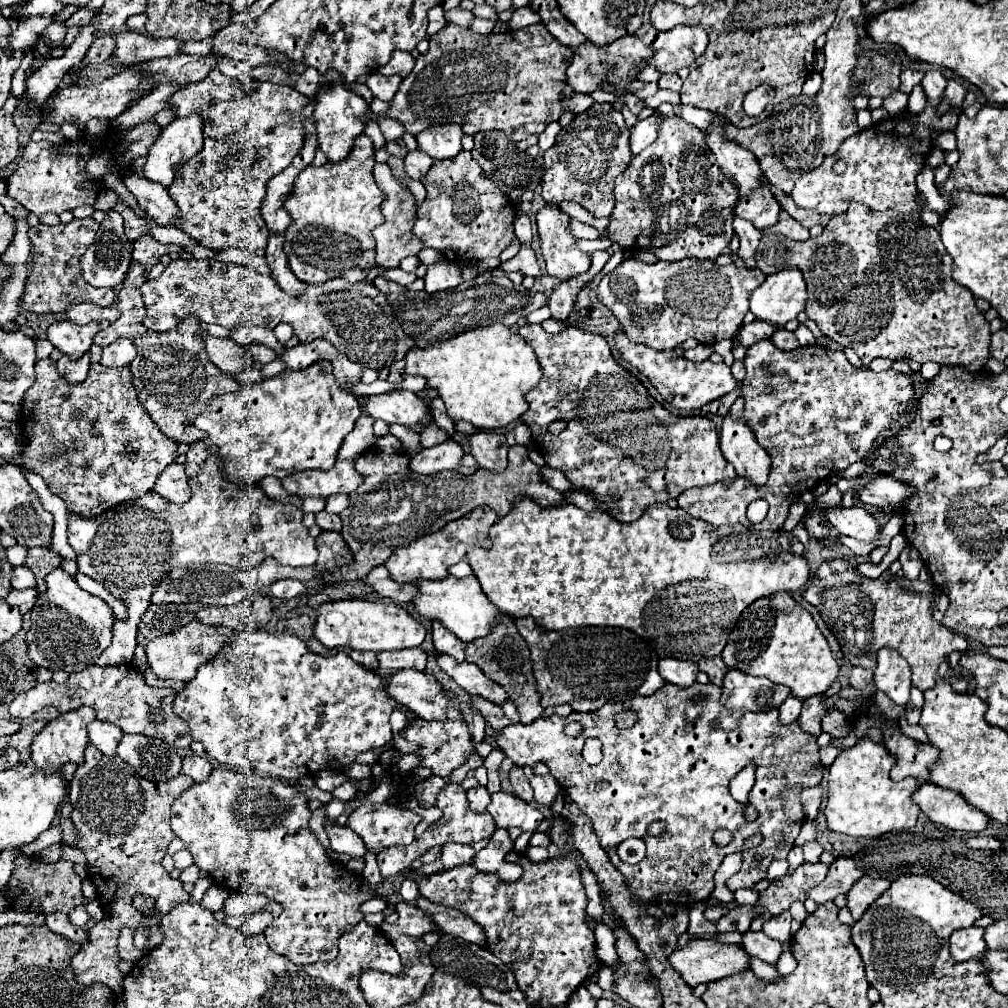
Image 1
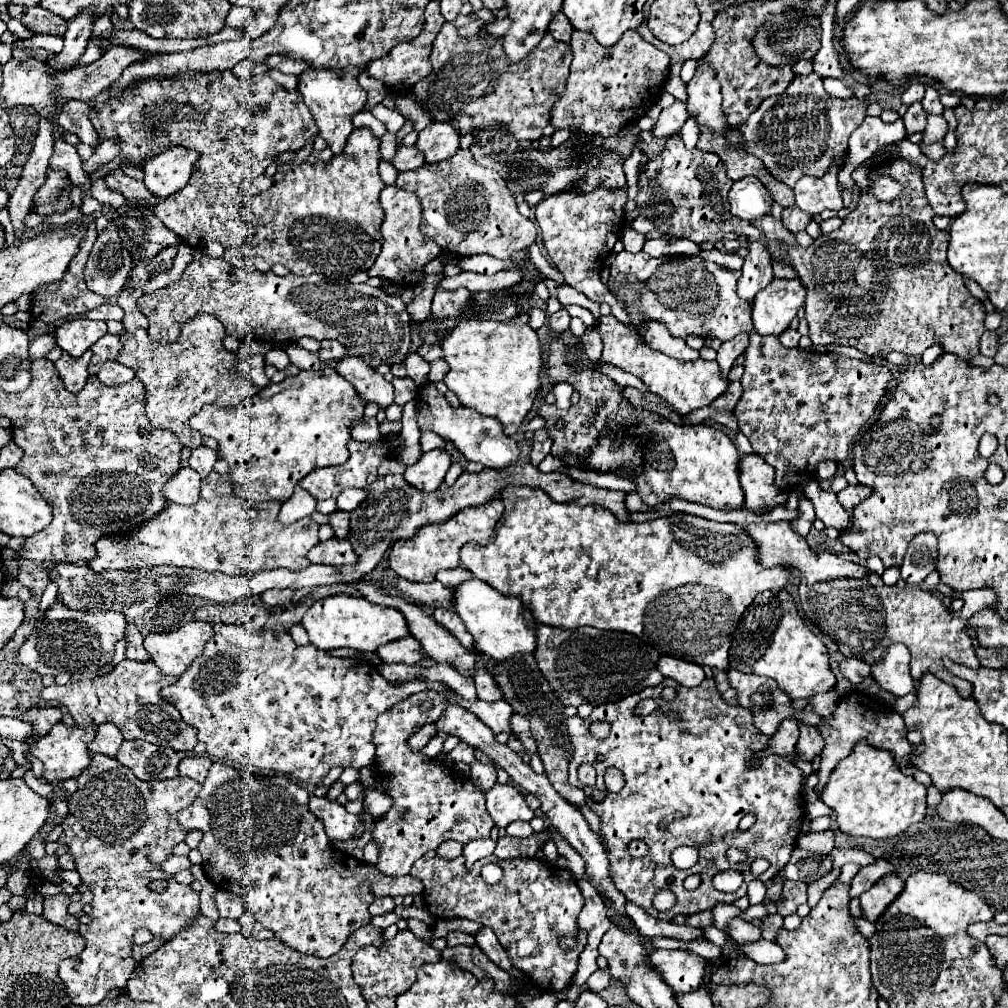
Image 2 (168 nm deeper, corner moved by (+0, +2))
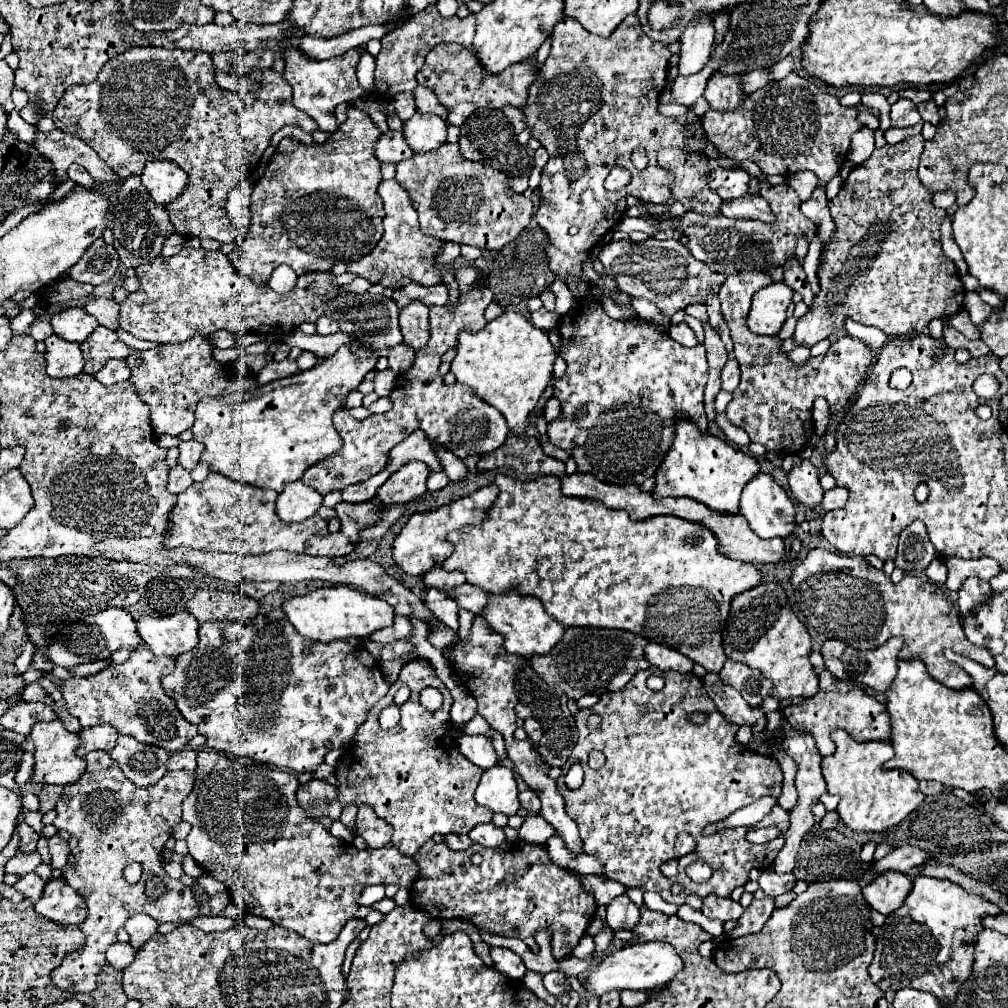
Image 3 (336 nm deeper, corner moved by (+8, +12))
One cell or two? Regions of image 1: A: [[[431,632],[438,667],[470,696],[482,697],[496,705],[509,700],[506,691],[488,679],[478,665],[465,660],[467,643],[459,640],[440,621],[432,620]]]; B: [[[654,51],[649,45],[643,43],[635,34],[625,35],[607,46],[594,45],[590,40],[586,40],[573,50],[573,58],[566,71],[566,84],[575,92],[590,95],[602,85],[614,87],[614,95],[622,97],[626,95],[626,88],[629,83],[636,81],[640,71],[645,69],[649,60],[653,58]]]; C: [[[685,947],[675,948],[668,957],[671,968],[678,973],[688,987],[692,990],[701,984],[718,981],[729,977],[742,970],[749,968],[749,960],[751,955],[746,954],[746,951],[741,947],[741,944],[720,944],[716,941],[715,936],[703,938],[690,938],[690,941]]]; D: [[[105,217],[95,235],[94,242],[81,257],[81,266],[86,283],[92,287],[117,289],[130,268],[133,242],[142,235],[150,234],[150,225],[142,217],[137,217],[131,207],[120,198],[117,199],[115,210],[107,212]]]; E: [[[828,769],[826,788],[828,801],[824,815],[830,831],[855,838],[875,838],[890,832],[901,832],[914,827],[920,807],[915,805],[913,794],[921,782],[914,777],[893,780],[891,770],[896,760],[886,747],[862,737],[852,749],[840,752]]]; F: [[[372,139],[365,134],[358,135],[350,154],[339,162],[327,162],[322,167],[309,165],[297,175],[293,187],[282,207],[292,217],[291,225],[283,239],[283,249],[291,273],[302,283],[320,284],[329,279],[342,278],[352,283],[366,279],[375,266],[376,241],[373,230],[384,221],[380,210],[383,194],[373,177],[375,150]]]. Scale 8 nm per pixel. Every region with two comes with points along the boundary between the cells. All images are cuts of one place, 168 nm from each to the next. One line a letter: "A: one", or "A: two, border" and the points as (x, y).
A: two, border (437, 654), (445, 653), (453, 656), (458, 661), (464, 660)
B: one
C: one
D: two, border (114, 210), (123, 218), (124, 234), (132, 242)
E: one
F: one

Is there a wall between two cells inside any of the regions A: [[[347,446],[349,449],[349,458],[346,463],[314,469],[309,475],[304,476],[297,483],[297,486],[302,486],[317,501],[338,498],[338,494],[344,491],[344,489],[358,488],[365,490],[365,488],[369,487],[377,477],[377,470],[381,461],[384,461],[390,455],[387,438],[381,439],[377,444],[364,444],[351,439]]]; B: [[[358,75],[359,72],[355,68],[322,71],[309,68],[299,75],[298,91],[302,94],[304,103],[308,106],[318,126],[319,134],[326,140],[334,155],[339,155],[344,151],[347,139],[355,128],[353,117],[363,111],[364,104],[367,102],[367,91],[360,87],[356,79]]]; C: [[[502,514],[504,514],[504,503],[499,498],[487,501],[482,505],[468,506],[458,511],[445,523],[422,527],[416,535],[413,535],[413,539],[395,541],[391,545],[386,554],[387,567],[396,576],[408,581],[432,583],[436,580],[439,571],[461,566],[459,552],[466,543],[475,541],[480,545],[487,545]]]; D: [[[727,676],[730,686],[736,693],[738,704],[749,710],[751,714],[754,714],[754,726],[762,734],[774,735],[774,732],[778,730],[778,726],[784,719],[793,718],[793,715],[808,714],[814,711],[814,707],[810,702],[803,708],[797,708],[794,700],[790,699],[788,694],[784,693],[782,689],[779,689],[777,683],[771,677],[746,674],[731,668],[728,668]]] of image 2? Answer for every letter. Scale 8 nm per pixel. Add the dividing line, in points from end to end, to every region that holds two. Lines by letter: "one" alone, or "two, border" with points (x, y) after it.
A: one
B: one
C: one
D: one

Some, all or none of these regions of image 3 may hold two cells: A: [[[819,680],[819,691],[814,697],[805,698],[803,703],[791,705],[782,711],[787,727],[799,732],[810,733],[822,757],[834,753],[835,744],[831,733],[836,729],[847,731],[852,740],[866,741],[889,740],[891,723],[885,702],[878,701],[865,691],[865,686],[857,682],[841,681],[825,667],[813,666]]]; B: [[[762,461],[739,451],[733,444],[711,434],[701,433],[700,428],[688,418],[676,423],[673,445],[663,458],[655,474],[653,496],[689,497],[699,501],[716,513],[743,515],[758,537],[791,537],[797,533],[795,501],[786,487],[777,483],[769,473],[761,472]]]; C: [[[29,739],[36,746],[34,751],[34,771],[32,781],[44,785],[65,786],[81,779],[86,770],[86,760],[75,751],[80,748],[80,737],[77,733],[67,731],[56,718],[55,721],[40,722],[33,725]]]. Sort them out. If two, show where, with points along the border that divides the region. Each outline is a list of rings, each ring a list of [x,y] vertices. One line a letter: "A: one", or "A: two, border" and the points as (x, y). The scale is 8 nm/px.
A: one
B: two, border (760, 472), (741, 490), (739, 513)
C: one

